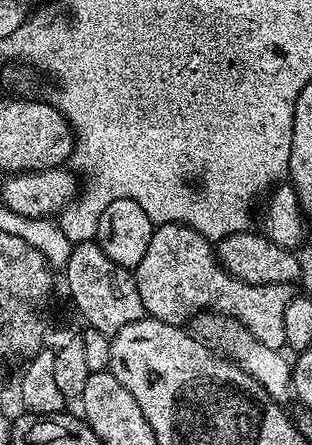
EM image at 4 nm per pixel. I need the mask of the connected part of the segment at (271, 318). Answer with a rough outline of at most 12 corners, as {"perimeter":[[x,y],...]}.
{"perimeter":[[155,226],[134,276],[147,316],[213,309],[285,348],[286,285],[247,285],[190,227]]}

